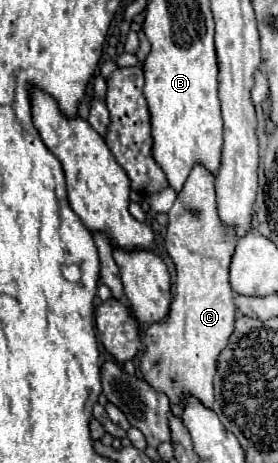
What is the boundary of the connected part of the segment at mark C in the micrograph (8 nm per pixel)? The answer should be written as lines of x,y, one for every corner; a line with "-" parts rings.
197,165
183,187
183,191
177,195
175,205
171,207
169,215
169,227
165,237
167,253
171,255
175,269
177,269
177,283
175,283
175,297
171,301
171,311
167,315
165,323
155,323
145,329
143,335
143,351
141,351
141,375
143,379
153,385
159,393
165,393
171,403
171,413
181,419
181,397
197,397
207,409
213,409
213,377
217,369
217,357
221,349
225,349
233,325
235,325
235,311
233,305
233,289
229,285
229,265
233,257
233,249
237,245
237,239
233,233
227,233
221,227
221,221
217,217
217,205
215,205
215,181
209,175
209,171
201,165

